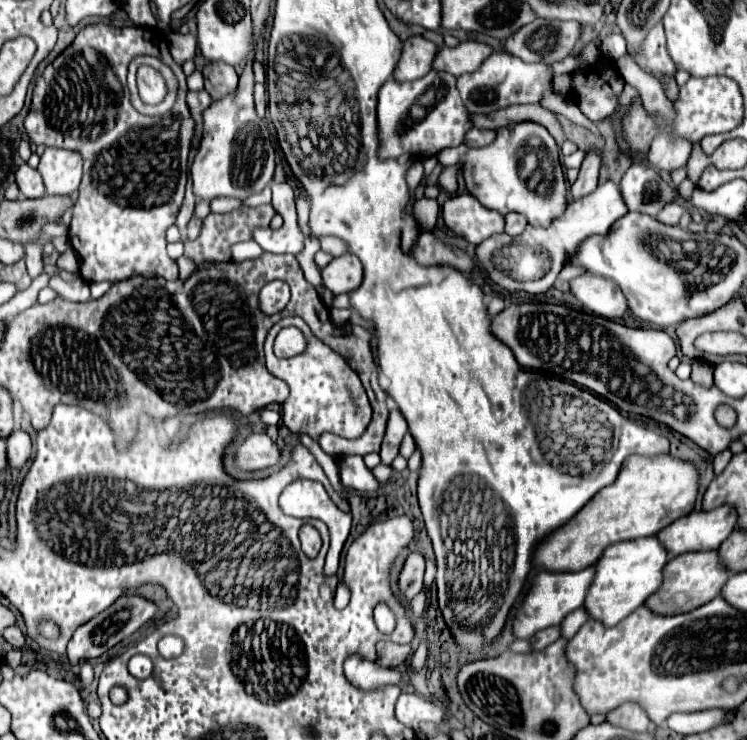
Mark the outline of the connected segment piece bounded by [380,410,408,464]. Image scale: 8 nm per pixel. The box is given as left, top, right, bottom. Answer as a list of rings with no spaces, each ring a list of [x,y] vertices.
[[[390,410],[386,436],[384,436],[382,450],[380,450],[382,464],[392,464],[392,460],[398,456],[398,448],[400,448],[400,442],[402,442],[406,432],[408,432],[408,424],[406,424],[402,412],[400,410]]]

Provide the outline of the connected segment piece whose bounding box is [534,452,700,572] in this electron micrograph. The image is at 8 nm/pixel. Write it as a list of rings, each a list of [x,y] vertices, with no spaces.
[[[670,452],[656,456],[632,454],[624,460],[614,484],[602,488],[566,528],[554,532],[554,536],[538,548],[534,554],[534,564],[550,572],[574,572],[594,566],[610,544],[656,536],[674,520],[692,512],[698,488],[700,472],[692,460],[672,456]]]

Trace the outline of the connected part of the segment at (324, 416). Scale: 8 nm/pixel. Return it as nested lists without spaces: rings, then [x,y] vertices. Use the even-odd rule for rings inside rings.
[[[282,318],[280,322],[276,322],[266,336],[264,352],[267,369],[274,376],[284,378],[290,386],[290,396],[284,402],[286,426],[290,430],[310,430],[314,432],[314,442],[318,442],[320,434],[324,432],[332,432],[350,440],[356,440],[366,432],[372,420],[372,408],[358,374],[346,364],[346,360],[338,352],[334,352],[320,338],[316,338],[302,318]],[[286,326],[300,328],[308,340],[308,348],[304,354],[294,358],[276,358],[273,352],[274,338]]]

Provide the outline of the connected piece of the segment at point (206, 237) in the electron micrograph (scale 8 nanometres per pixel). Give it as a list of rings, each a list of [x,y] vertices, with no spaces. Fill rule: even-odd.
[[[268,204],[268,206],[256,206],[256,208],[248,208],[242,206],[238,210],[232,210],[228,214],[210,214],[204,220],[204,228],[202,234],[196,240],[186,240],[184,244],[184,254],[188,258],[192,258],[196,264],[210,260],[210,262],[226,262],[232,260],[230,256],[230,246],[234,242],[242,242],[242,240],[250,240],[252,238],[252,228],[254,226],[268,226],[272,216],[276,214],[276,210]]]

